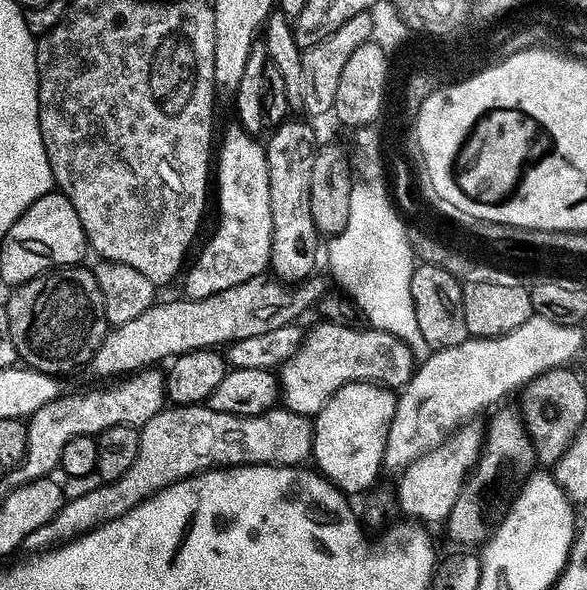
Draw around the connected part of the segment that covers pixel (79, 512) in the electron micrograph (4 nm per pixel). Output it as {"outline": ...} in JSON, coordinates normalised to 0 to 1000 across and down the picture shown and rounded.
{"outline":[[[349,685],[283,690],[239,732],[237,775],[223,797],[203,815],[169,820],[169,829],[153,829],[135,842],[121,841],[80,892],[48,908],[43,929],[53,931],[53,939],[63,941],[114,924],[118,917],[131,917],[332,802],[400,788],[514,792],[530,780],[535,766],[535,714],[486,690],[463,693],[441,707],[382,703],[361,697]]]}

